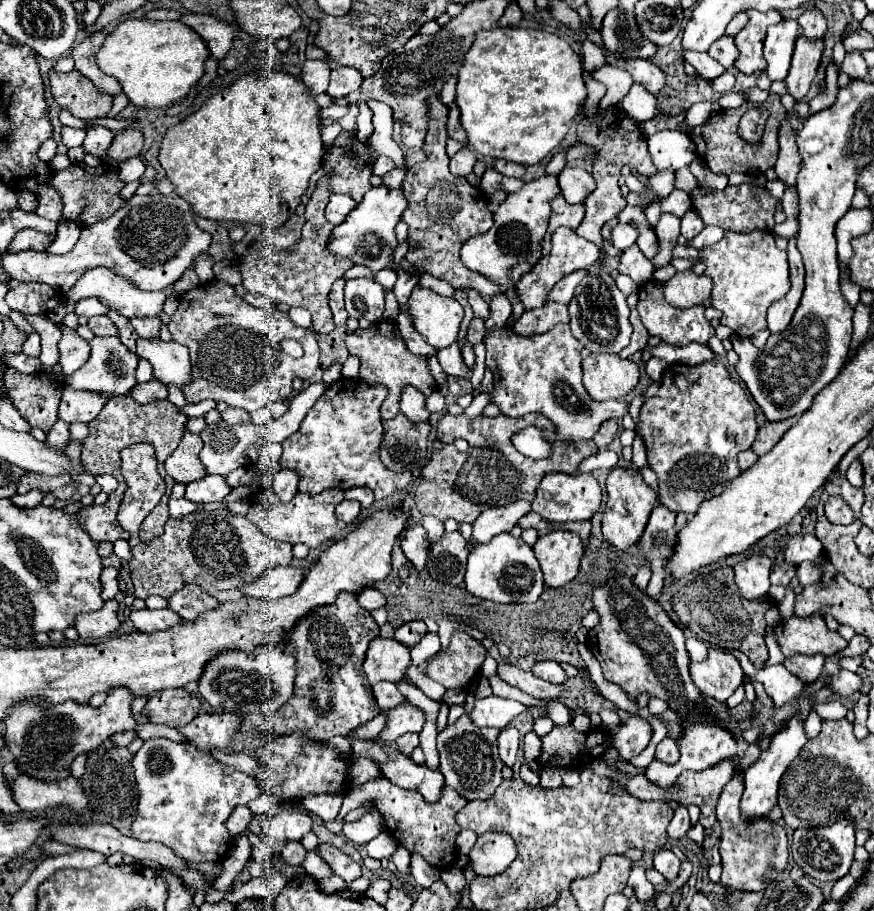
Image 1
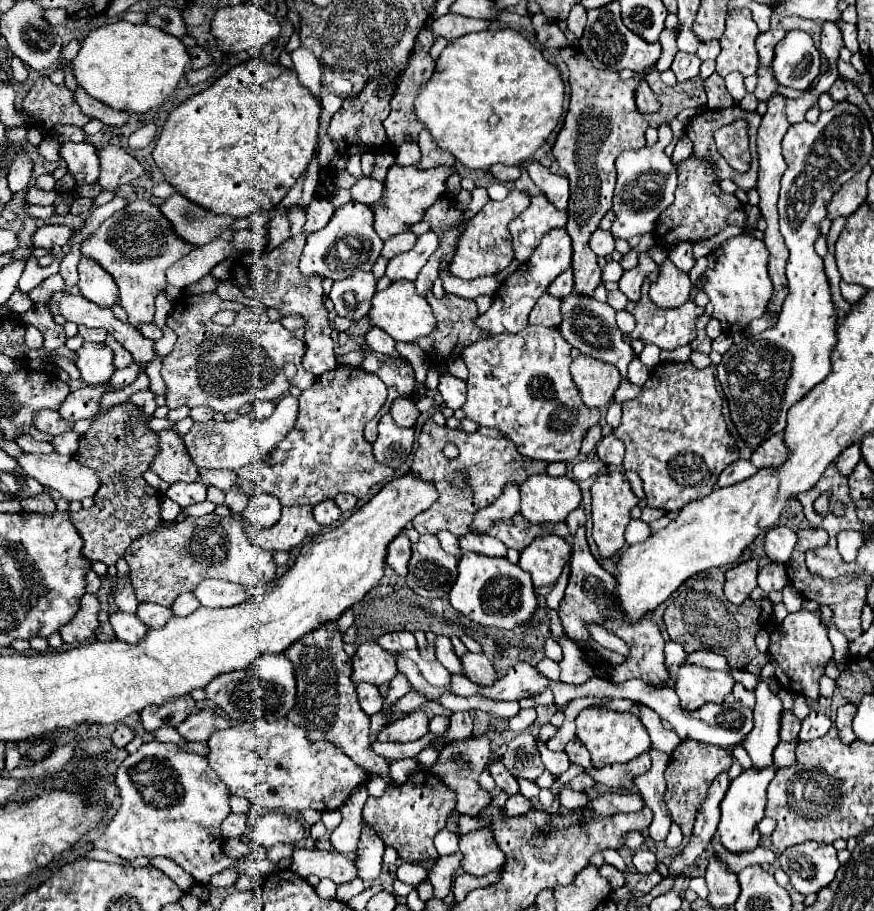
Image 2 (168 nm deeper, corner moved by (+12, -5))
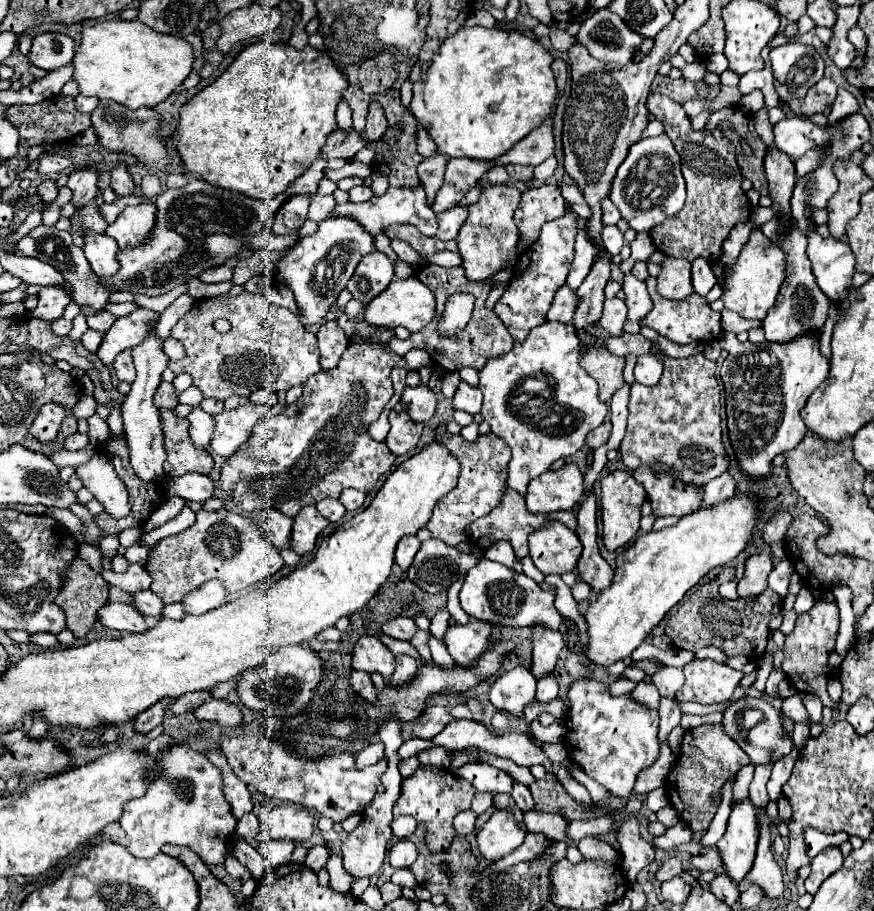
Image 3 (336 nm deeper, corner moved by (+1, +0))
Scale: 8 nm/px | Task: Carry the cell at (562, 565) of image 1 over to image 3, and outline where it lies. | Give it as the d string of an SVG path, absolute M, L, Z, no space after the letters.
M559 522L547 524L529 536L529 556L545 576L573 572L581 556L579 536Z

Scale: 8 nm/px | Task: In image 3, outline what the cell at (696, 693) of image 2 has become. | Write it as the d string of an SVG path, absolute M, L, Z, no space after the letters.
M693 660L683 668L683 672L687 682L677 694L677 700L693 700L699 704L719 704L731 700L743 678L743 672L713 660Z

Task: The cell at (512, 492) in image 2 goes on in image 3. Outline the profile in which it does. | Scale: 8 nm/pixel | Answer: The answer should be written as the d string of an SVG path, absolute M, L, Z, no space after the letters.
M543 322L541 326L533 328L527 340L513 344L513 350L495 356L489 360L483 370L479 372L479 390L483 392L483 408L481 416L489 422L491 432L505 440L511 446L513 458L509 462L509 488L527 494L527 486L531 478L547 472L549 466L559 460L573 456L577 450L583 448L585 436L603 424L607 414L607 404L597 398L597 384L595 380L579 366L581 358L581 340L575 332L573 324L561 322Z

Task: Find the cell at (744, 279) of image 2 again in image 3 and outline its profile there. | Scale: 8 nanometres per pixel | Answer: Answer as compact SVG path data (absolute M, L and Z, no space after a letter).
M757 228L751 232L749 242L743 246L737 264L731 266L731 272L723 284L723 304L727 310L737 312L747 320L763 320L767 310L775 304L779 288L785 280L785 254L781 248L775 248L767 236Z

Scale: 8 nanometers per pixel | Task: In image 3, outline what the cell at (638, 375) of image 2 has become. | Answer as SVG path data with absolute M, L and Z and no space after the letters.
M639 356L635 364L635 380L645 386L655 386L661 378L663 364L655 360L655 356Z

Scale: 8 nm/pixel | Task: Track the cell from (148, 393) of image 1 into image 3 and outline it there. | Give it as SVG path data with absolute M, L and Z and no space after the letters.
M161 382L161 384L159 384L159 388L157 388L157 392L155 392L155 406L161 408L161 410L163 410L163 408L171 410L171 408L177 406L177 396L175 396L173 384L169 384L169 382Z

